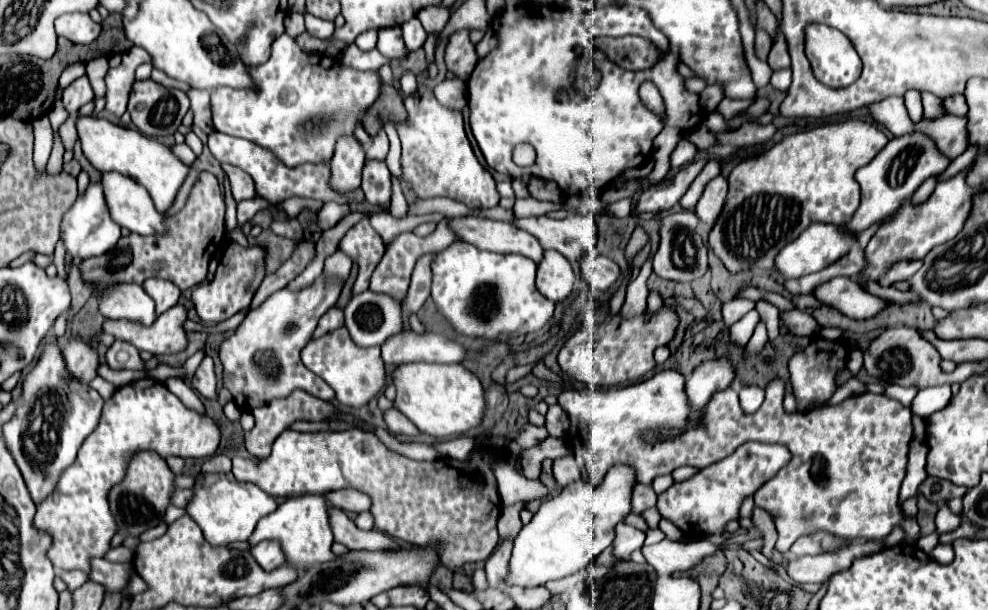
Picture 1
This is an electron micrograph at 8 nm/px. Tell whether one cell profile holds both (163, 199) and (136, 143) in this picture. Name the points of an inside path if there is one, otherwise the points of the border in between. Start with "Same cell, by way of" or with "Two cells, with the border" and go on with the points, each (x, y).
Same cell, by way of (138, 157)

